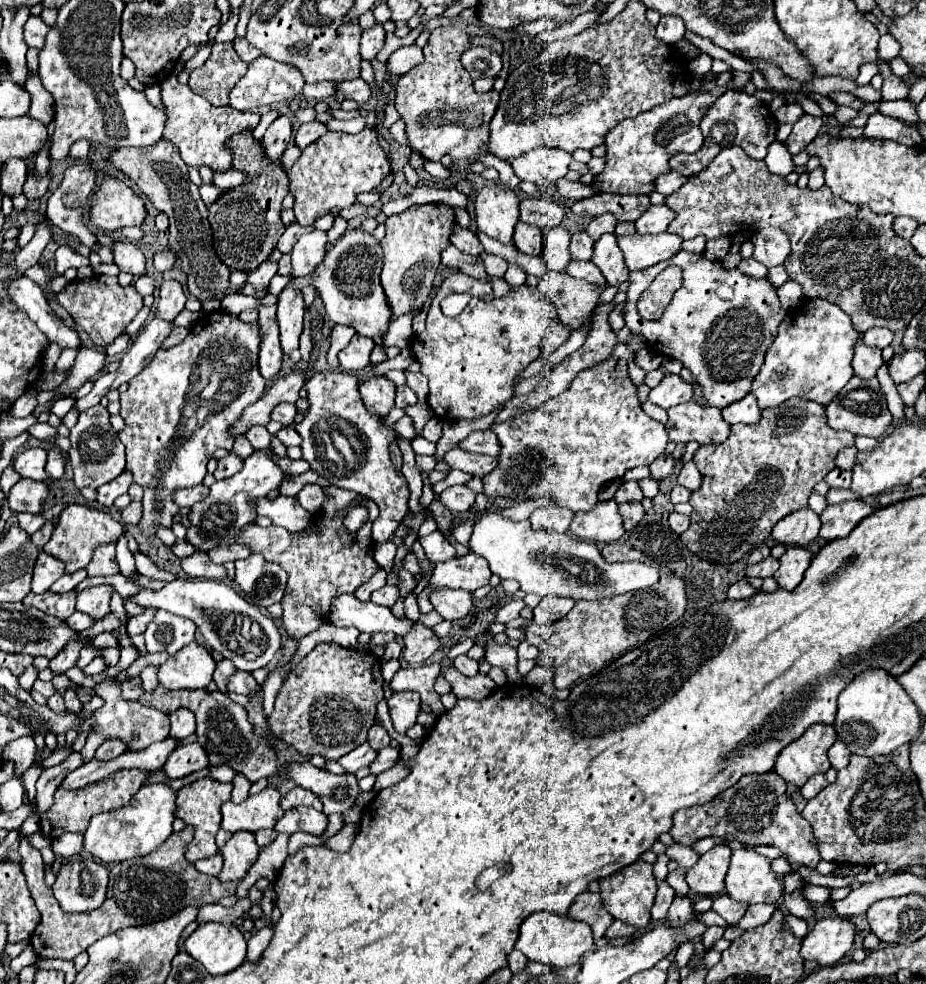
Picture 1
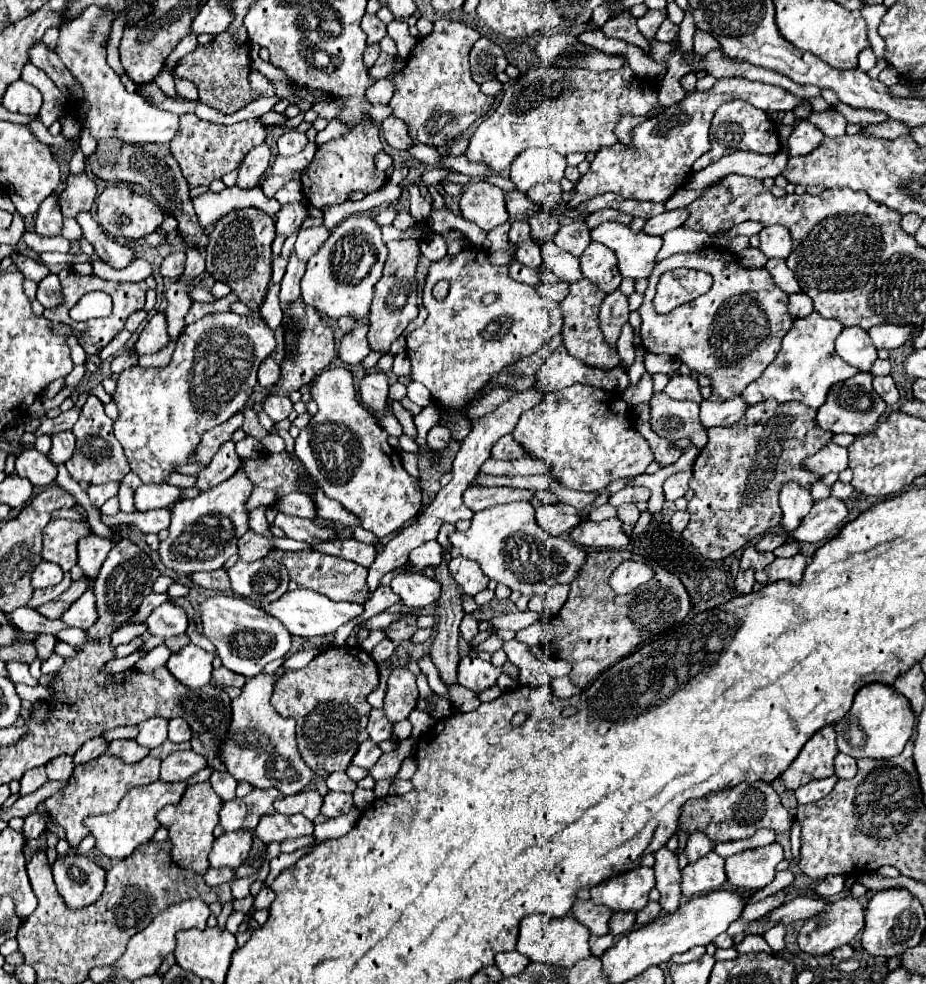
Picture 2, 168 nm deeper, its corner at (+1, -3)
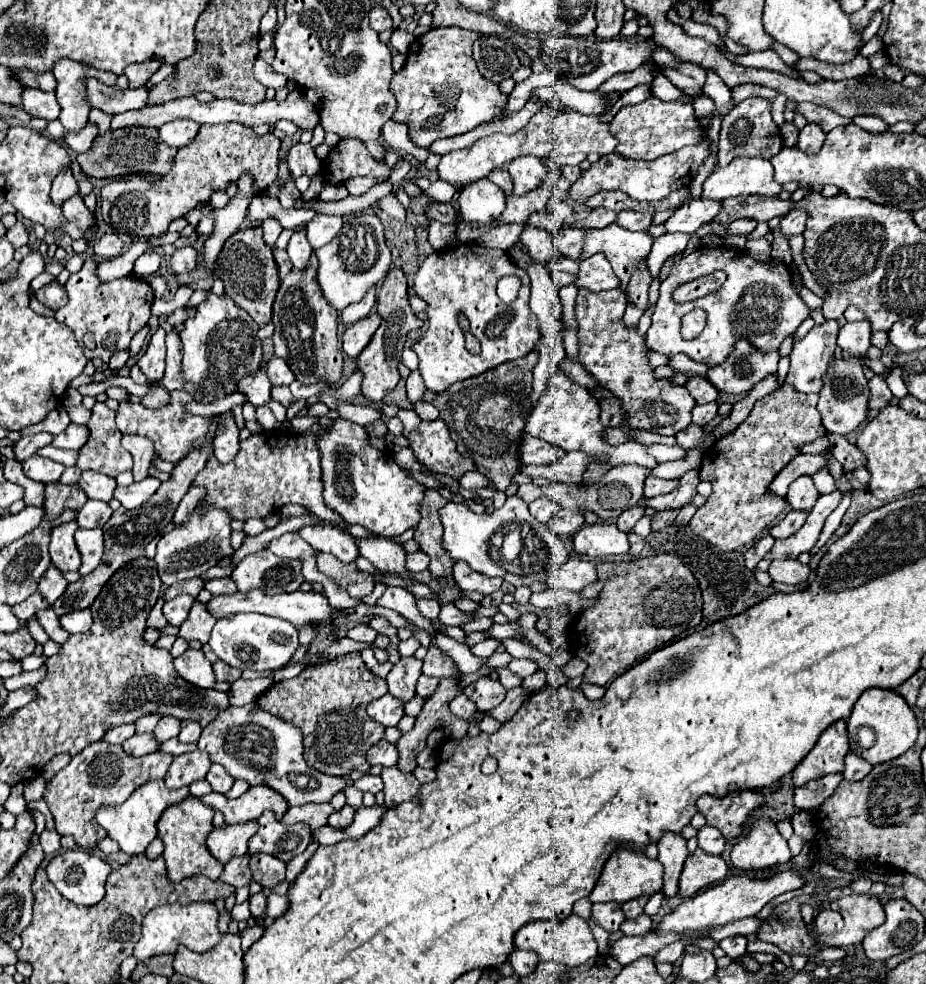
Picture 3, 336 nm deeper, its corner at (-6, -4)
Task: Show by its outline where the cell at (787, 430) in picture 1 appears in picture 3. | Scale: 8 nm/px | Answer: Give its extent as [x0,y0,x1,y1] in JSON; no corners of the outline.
[690,384,826,552]

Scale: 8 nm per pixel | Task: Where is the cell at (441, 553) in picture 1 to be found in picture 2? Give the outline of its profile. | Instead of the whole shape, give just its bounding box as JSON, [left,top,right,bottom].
[409,541,441,571]

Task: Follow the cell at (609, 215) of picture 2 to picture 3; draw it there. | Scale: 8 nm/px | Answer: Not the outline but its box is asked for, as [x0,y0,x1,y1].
[616,210,652,230]

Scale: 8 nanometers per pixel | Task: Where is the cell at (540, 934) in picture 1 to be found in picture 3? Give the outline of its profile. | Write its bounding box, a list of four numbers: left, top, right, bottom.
[514,914,598,966]

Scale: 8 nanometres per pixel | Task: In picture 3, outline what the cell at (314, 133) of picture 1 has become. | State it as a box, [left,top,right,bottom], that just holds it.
[286,142,320,176]

